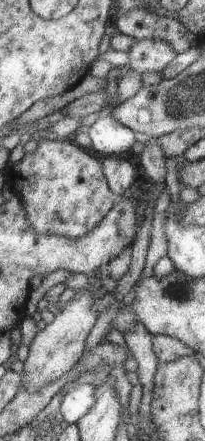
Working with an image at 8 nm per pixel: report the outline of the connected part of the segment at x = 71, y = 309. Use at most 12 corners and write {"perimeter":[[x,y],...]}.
{"perimeter":[[77,292],[35,335],[23,362],[30,392],[81,361],[99,316]]}

